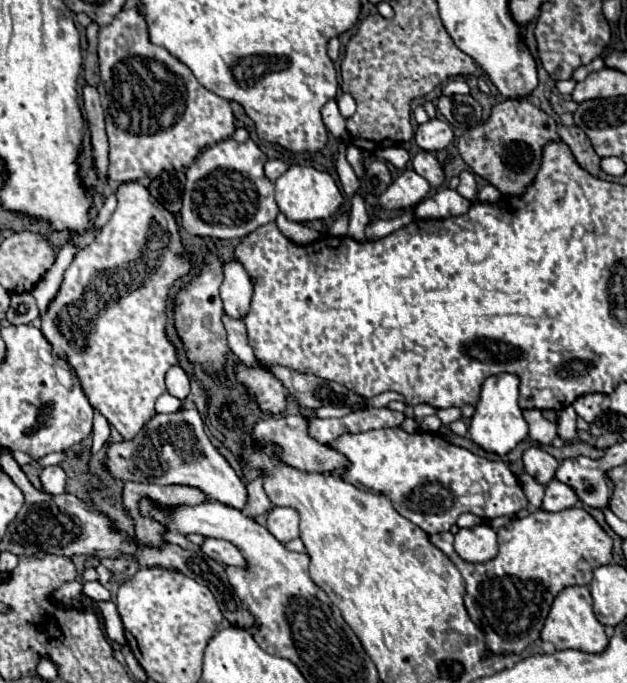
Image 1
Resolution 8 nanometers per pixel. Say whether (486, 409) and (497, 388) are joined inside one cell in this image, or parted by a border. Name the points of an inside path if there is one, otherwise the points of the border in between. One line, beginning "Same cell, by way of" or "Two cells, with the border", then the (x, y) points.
Same cell, by way of (495, 399)

